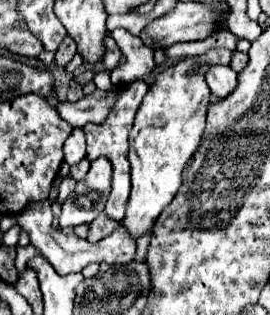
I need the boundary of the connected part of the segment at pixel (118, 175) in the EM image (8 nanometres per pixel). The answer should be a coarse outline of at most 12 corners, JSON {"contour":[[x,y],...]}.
{"contour":[[134,81],[100,125],[88,123],[86,157],[112,163],[104,213],[122,223],[130,197],[128,133],[148,91]]}

